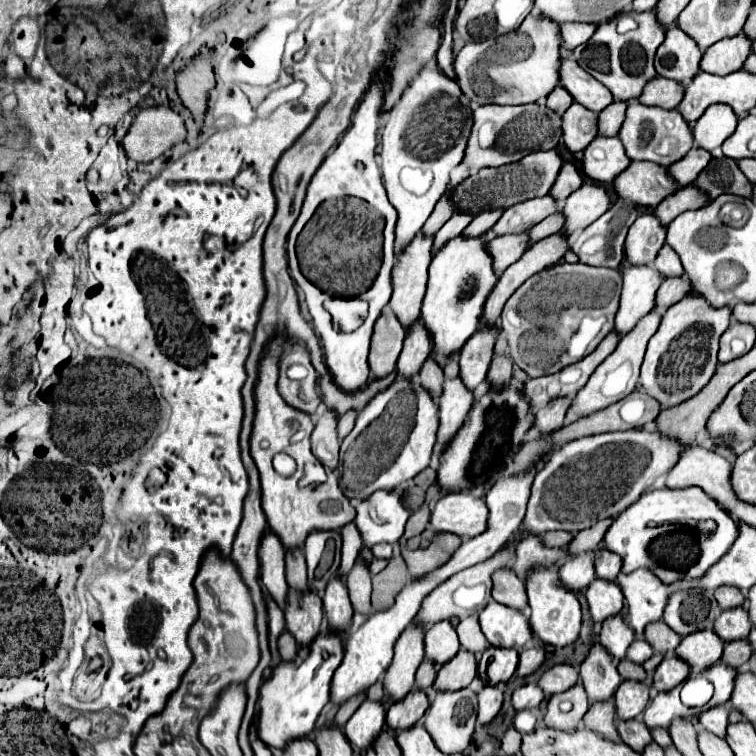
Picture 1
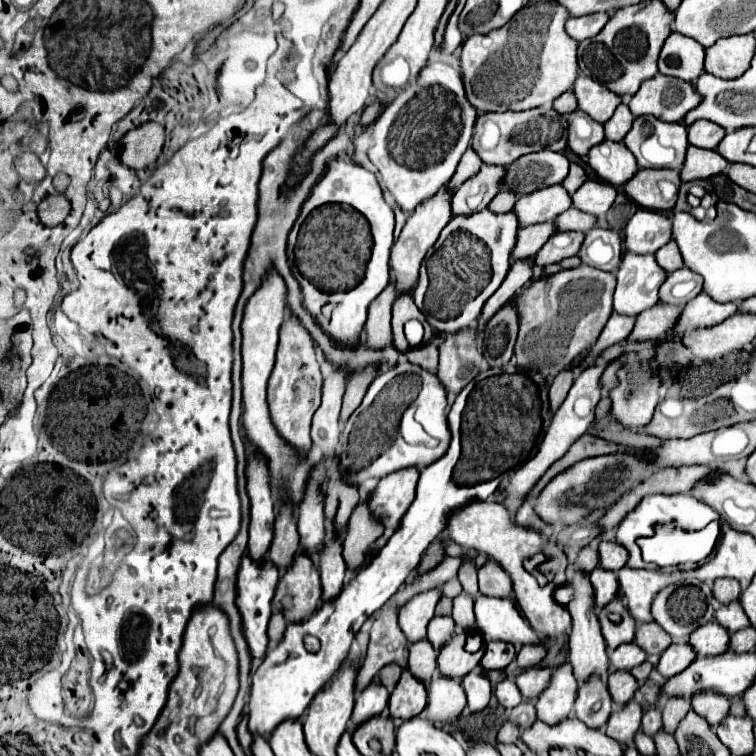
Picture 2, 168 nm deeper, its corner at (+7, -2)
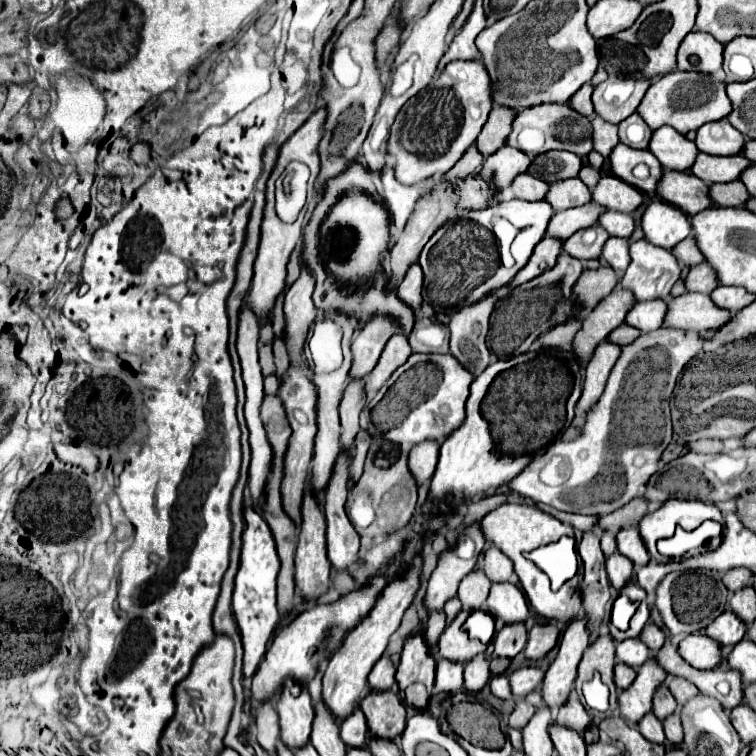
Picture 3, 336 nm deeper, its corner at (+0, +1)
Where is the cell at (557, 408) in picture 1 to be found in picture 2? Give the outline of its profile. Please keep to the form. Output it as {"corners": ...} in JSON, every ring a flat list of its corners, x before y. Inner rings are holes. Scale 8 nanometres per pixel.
{"corners":[[571,369,557,373,553,385,549,387,549,411,551,413,555,413,557,407,565,401,565,395,569,393,571,385,573,385,573,371]]}

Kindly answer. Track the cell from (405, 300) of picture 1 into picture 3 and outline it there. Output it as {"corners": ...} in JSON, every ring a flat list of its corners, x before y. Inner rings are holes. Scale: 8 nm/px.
{"corners":[[472,146,468,148,468,152,464,152,464,156,454,164,454,168,450,172,446,172,442,178,444,180,464,180,464,176,476,174,484,164,484,156,480,156,478,148]]}

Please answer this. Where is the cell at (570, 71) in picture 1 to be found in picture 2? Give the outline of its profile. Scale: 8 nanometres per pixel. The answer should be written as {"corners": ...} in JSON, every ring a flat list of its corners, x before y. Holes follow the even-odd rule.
{"corners":[[583,75,575,79,571,91,577,97,579,109,599,123,605,123,613,115,615,107,621,103,619,95,613,95,607,87,601,87,601,83]]}

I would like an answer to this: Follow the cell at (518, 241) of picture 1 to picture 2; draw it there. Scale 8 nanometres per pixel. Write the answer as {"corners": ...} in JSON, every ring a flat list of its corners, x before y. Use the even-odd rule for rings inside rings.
{"corners":[[553,221,523,227,517,233,517,243,513,247,513,259,511,259,511,263,515,263,517,259,529,259,529,257,533,257,553,233,555,233]]}

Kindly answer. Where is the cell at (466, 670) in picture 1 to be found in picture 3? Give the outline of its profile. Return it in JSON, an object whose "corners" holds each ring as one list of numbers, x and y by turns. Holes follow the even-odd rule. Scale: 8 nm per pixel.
{"corners":[[462,610,452,622,448,622,446,630,438,640,440,656,454,662,468,662,476,654,482,654,486,650,486,644,482,644,480,640,468,638,468,632,462,628,466,616,468,616,468,610]]}

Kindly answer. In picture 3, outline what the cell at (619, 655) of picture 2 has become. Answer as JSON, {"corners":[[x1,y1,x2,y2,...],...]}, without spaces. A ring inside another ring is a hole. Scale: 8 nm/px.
{"corners":[[628,638,628,640,622,640,616,644,616,656,620,662,638,670,638,666,650,658,650,650,648,650,648,646,644,646,644,642,640,638]]}

